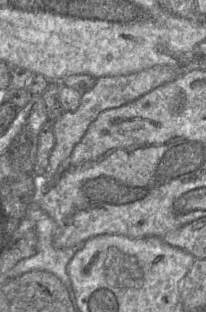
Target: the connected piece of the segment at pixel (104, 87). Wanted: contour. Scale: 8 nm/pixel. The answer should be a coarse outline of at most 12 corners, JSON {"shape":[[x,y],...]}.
{"shape":[[157,65],[96,79],[76,111],[52,123],[50,185],[98,115],[174,81],[187,70]]}

